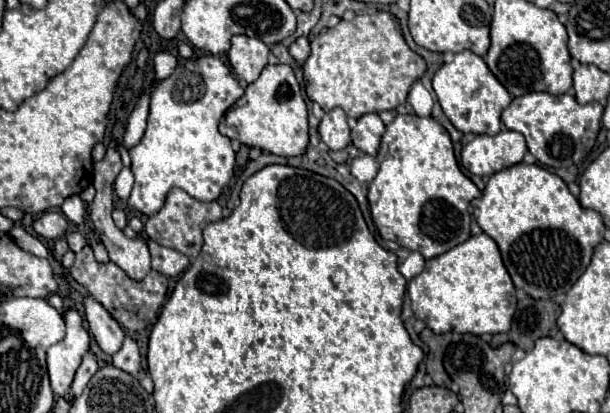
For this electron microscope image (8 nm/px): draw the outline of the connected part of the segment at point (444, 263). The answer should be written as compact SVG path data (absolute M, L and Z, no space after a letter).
M477 234L449 252L427 260L425 270L409 282L411 308L435 334L469 332L497 334L511 328L517 298L513 280L503 266L495 240L487 234Z

